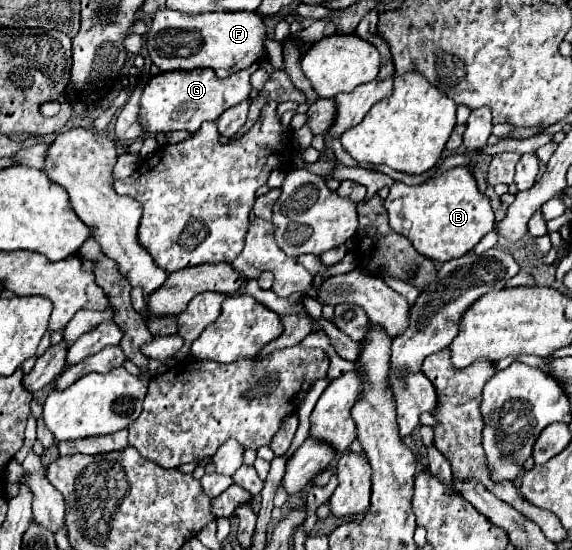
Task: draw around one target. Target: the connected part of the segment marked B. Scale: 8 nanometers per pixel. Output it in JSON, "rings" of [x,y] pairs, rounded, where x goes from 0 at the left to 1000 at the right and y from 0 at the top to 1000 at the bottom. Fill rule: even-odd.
{"rings":[[[813,302],[774,313],[733,338],[691,331],[673,360],[673,378],[680,385],[684,415],[708,429],[733,462],[767,480],[823,458],[827,447],[865,411],[858,364],[837,345],[827,316]]]}

